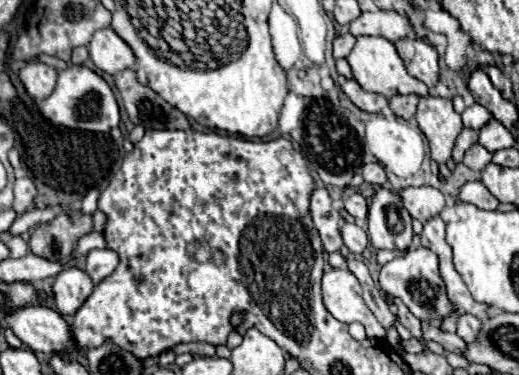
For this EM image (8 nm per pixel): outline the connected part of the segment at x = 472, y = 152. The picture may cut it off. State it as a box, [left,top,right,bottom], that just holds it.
[463,144,493,170]

